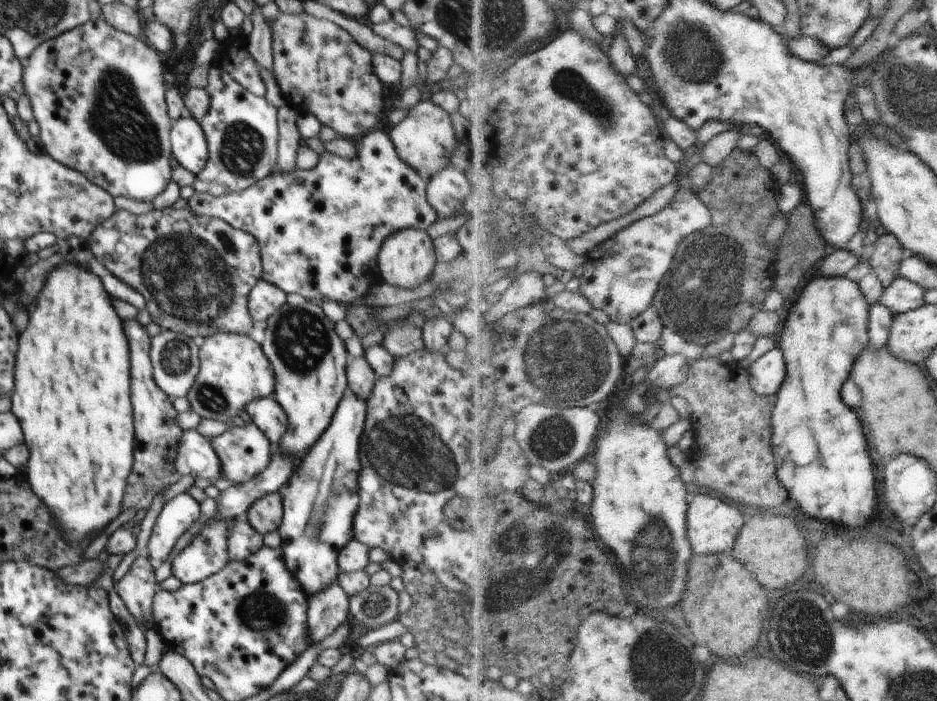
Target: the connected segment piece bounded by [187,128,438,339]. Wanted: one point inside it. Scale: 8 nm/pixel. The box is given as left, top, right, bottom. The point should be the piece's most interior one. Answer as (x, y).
(317, 228)

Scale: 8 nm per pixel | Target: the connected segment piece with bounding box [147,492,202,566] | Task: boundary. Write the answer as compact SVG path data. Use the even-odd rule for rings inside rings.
M188 492L166 502L148 541L149 560L156 566L168 559L178 538L200 518L200 503Z

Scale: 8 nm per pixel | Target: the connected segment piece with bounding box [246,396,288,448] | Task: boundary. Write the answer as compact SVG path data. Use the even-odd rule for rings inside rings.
M273 396L252 400L246 407L246 412L253 423L264 432L268 442L275 448L286 434L288 419L284 410Z

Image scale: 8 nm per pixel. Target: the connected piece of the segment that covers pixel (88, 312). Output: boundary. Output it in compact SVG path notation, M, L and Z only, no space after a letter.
M80 264L58 266L48 274L38 304L30 314L30 324L20 334L11 411L20 422L24 442L29 446L30 460L23 475L34 494L52 512L66 540L80 542L123 512L122 502L135 450L128 370L128 342L122 320L112 310L100 275L80 268Z

